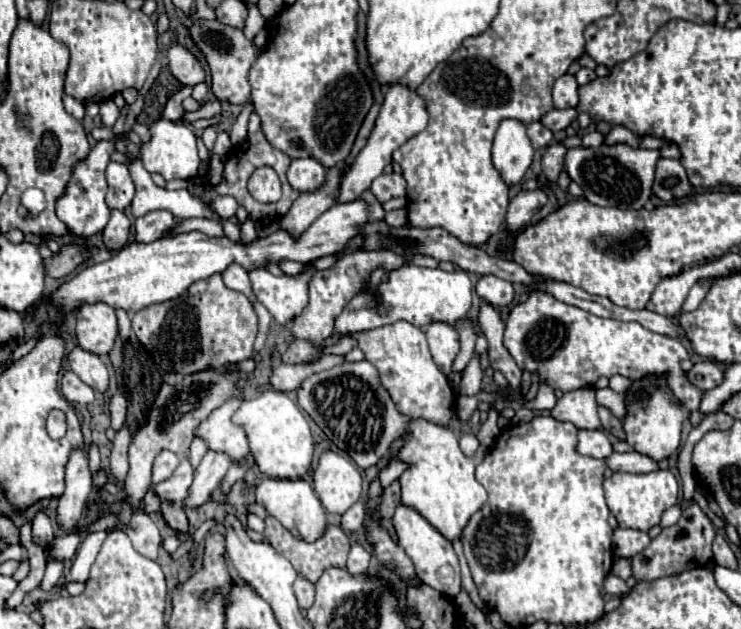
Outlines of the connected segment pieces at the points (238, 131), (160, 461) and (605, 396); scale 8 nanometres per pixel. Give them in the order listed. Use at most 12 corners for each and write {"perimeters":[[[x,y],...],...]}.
{"perimeters":[[[245,106],[231,128],[231,142],[237,146],[247,136],[247,120],[253,106]],[[161,452],[153,464],[153,482],[167,480],[177,468],[173,452]],[[601,388],[597,404],[619,420],[627,416],[627,394]]]}

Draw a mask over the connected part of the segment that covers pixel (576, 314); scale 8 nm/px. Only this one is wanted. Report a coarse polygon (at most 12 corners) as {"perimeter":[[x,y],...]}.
{"perimeter":[[529,294],[505,316],[509,354],[553,390],[669,372],[701,422],[679,340]]}

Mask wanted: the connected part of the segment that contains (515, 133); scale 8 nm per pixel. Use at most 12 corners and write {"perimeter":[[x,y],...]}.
{"perimeter":[[503,120],[493,166],[509,188],[523,180],[533,148],[519,120]]}

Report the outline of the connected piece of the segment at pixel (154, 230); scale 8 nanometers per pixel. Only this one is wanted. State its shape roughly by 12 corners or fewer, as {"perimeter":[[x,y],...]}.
{"perimeter":[[165,210],[135,220],[135,242],[159,240],[179,220]]}

